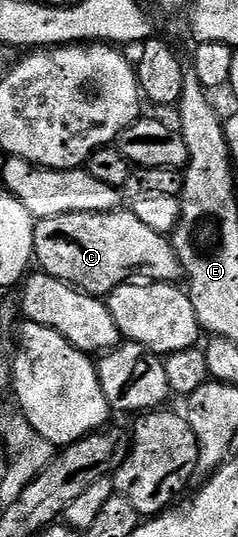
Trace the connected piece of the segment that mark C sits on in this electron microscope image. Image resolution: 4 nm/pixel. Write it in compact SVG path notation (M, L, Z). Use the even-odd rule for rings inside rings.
M121 207L112 213L71 213L57 217L41 217L34 231L34 261L45 273L68 285L75 285L94 297L107 298L120 285L129 283L176 283L184 277L184 268L171 240L165 234L146 227L135 211Z

